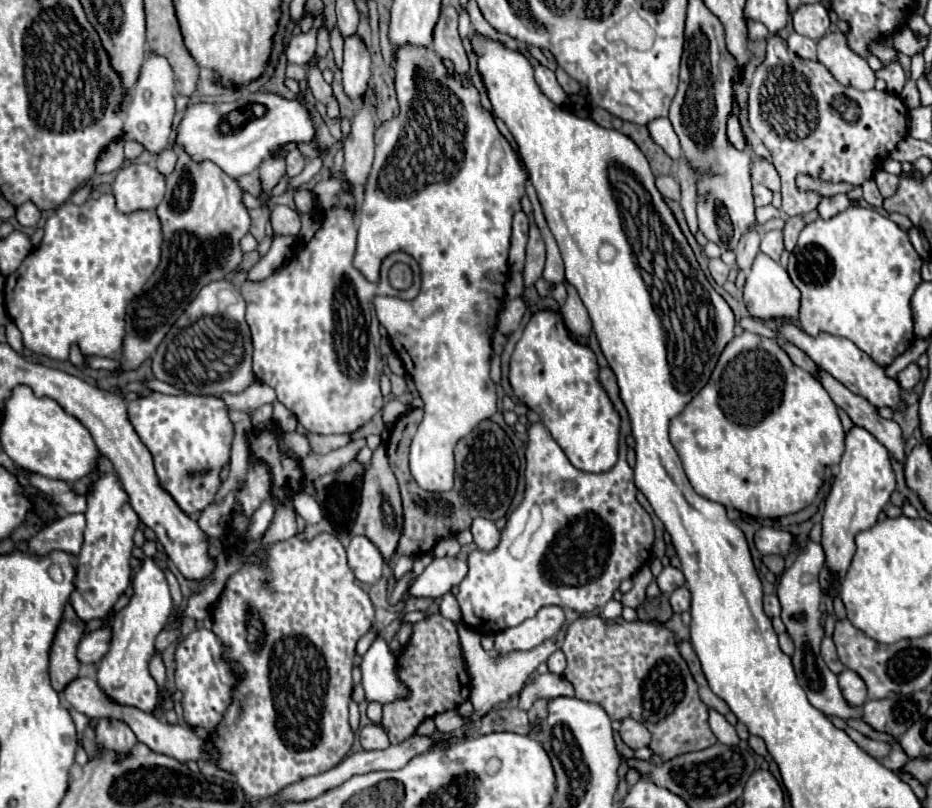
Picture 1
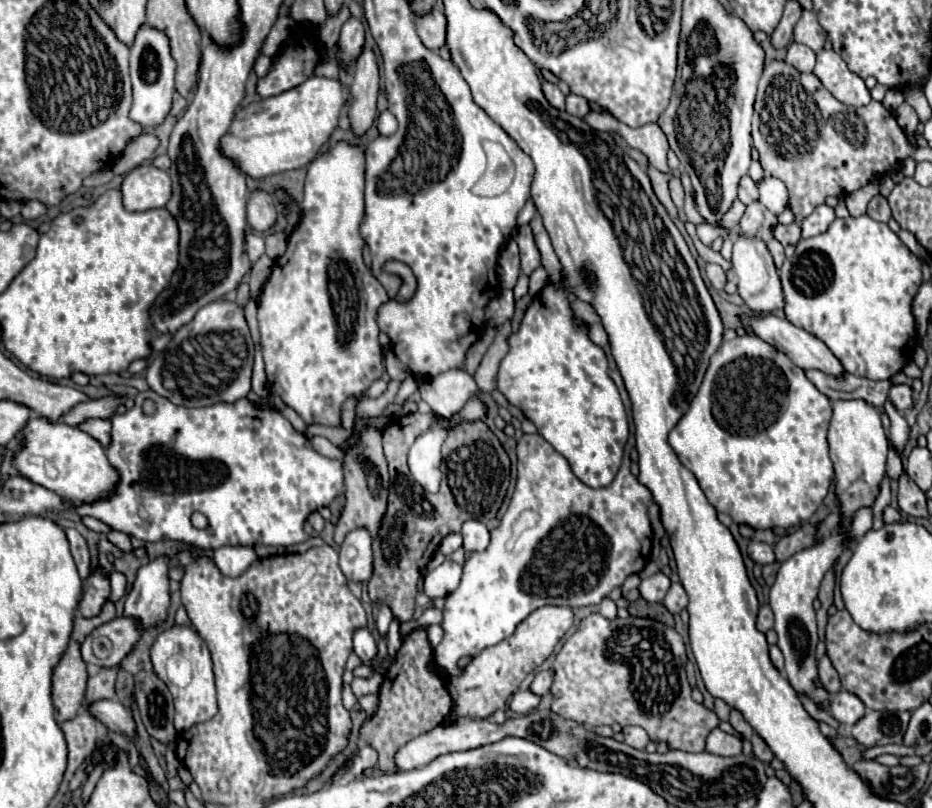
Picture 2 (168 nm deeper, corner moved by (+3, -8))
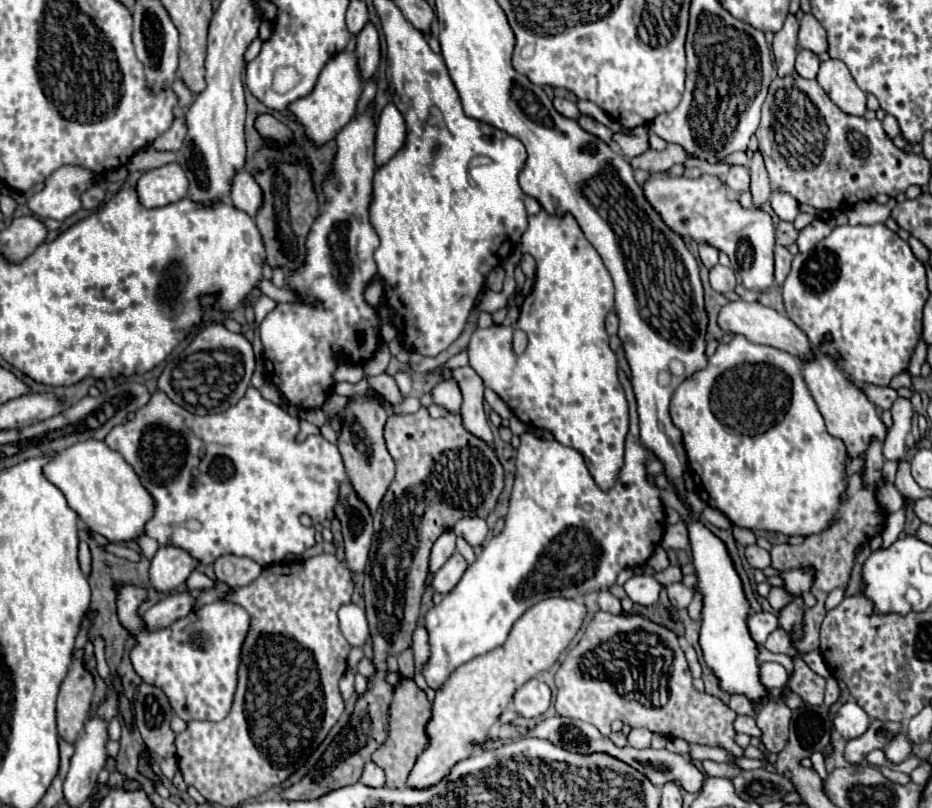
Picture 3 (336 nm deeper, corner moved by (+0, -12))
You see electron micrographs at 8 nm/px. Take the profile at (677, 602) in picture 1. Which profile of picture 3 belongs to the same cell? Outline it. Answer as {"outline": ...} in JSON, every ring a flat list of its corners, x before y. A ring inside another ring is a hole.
{"outline":[[677,582,677,584,667,586,667,596,669,596,669,602,671,602,671,606,675,610,683,610,683,608,687,608,691,604,693,590,689,590,681,582]]}

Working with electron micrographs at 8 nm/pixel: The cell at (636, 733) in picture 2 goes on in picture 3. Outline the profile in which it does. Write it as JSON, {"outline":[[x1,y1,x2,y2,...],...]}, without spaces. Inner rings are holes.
{"outline":[[633,728,627,738,629,738,629,744,631,744,633,748,649,748,651,732,645,730,645,728]]}

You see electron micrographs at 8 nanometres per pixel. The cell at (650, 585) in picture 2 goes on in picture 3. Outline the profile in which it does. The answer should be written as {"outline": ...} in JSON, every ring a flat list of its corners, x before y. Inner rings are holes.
{"outline":[[633,576,625,582,625,592,627,596,637,602,637,604,643,604,643,606,651,606,651,604,657,604,659,602,659,592,661,592,661,584,651,578,651,576]]}

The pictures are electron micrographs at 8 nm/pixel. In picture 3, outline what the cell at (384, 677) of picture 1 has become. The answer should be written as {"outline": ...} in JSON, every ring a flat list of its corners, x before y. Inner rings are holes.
{"outline":[[357,604,341,606,339,610,339,624,341,632,351,646,363,646,369,640,369,626,365,612]]}

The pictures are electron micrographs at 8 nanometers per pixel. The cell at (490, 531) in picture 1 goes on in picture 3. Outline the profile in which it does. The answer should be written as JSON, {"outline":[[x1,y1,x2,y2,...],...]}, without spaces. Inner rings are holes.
{"outline":[[461,518,457,526,453,526,453,532,467,540,469,546,481,546,489,534,489,528,483,518]]}

